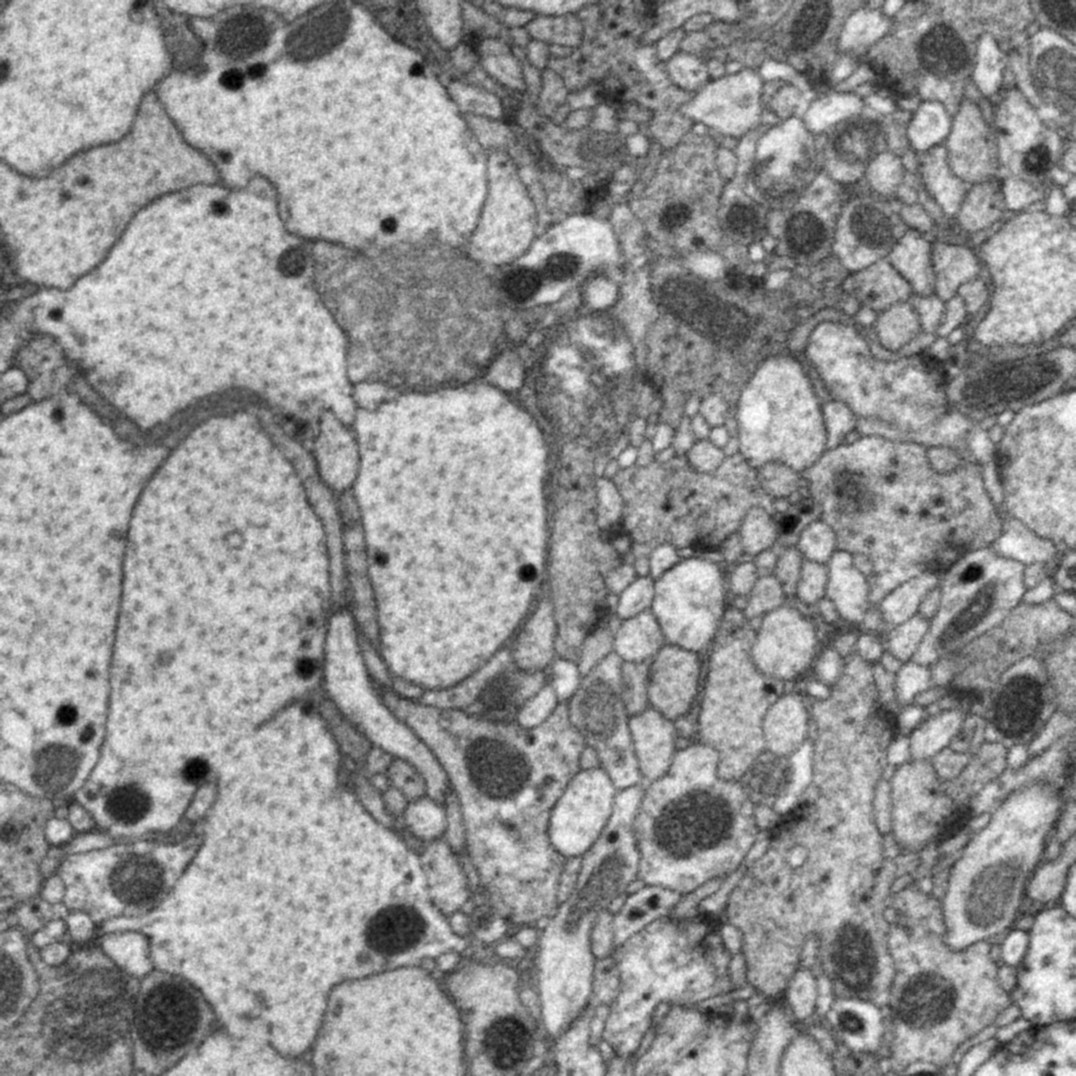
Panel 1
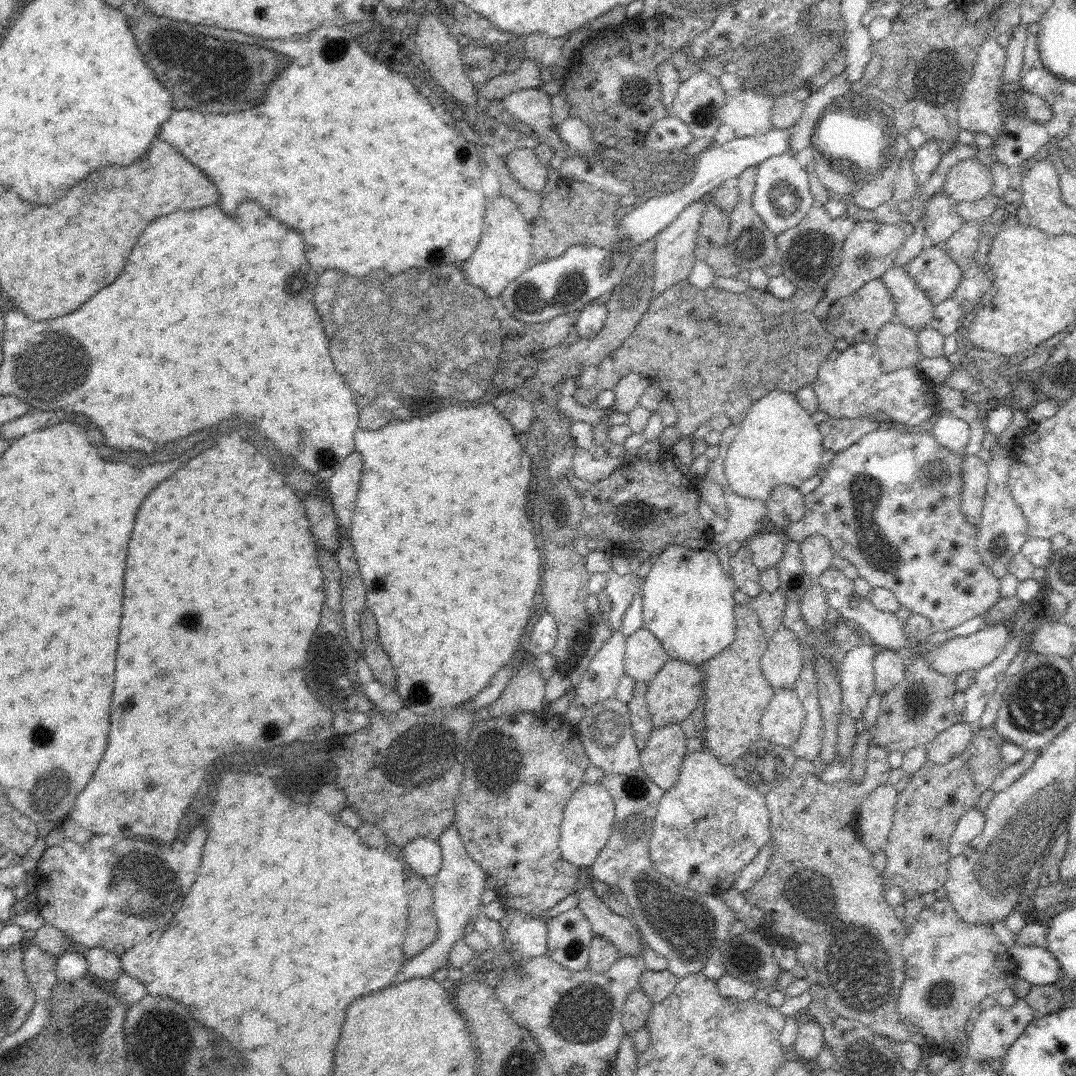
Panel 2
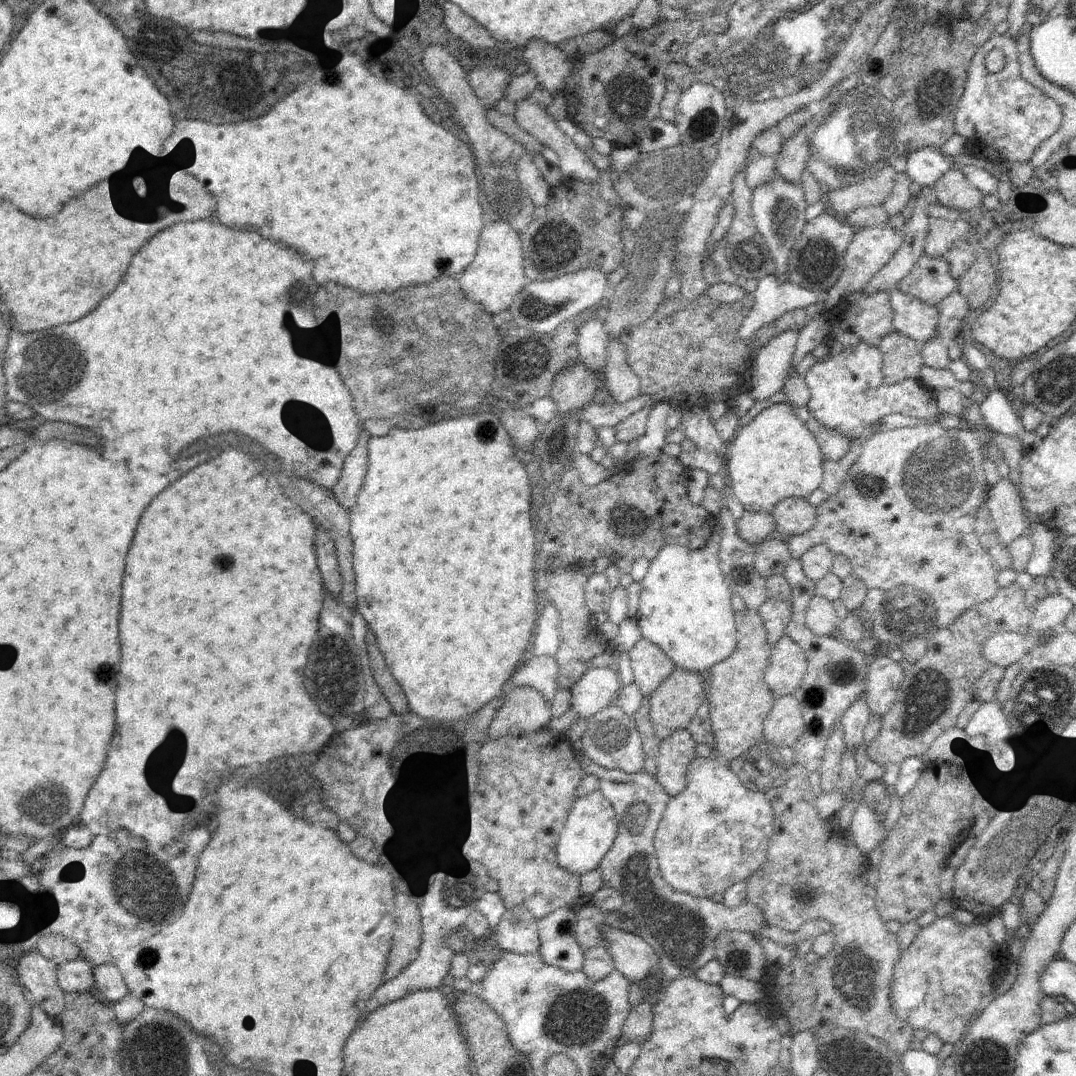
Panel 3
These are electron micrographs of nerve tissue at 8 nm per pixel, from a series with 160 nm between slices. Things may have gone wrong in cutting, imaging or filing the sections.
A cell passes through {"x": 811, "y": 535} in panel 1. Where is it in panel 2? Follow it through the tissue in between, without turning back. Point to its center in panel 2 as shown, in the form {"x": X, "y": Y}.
{"x": 817, "y": 555}

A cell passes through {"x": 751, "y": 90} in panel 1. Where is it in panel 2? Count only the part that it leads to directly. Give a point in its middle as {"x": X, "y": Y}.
{"x": 750, "y": 116}

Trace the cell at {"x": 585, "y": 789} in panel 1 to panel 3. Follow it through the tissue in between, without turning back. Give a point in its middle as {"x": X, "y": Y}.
{"x": 590, "y": 832}

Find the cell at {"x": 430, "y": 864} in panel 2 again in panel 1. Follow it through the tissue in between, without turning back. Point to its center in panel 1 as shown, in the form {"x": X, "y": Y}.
{"x": 426, "y": 820}

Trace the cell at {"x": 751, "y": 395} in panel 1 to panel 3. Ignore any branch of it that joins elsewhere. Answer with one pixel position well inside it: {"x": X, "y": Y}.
{"x": 774, "y": 458}

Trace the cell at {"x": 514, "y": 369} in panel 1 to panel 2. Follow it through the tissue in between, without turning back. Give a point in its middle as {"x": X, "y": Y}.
{"x": 518, "y": 412}

